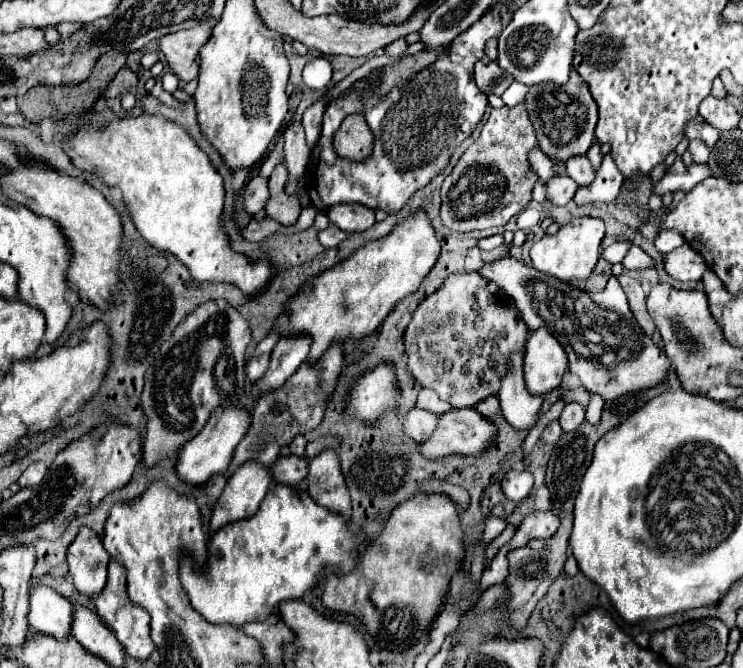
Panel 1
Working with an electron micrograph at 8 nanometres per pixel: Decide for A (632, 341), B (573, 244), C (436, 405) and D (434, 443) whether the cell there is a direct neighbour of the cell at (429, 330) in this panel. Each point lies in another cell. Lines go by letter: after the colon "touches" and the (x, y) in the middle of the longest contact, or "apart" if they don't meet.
A: touches (507, 295)
B: apart
C: touches (439, 396)
D: touches (463, 407)

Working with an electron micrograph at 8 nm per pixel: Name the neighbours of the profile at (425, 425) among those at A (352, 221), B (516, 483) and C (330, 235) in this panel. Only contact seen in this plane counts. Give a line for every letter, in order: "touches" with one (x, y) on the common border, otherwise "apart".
A: apart
B: apart
C: apart

